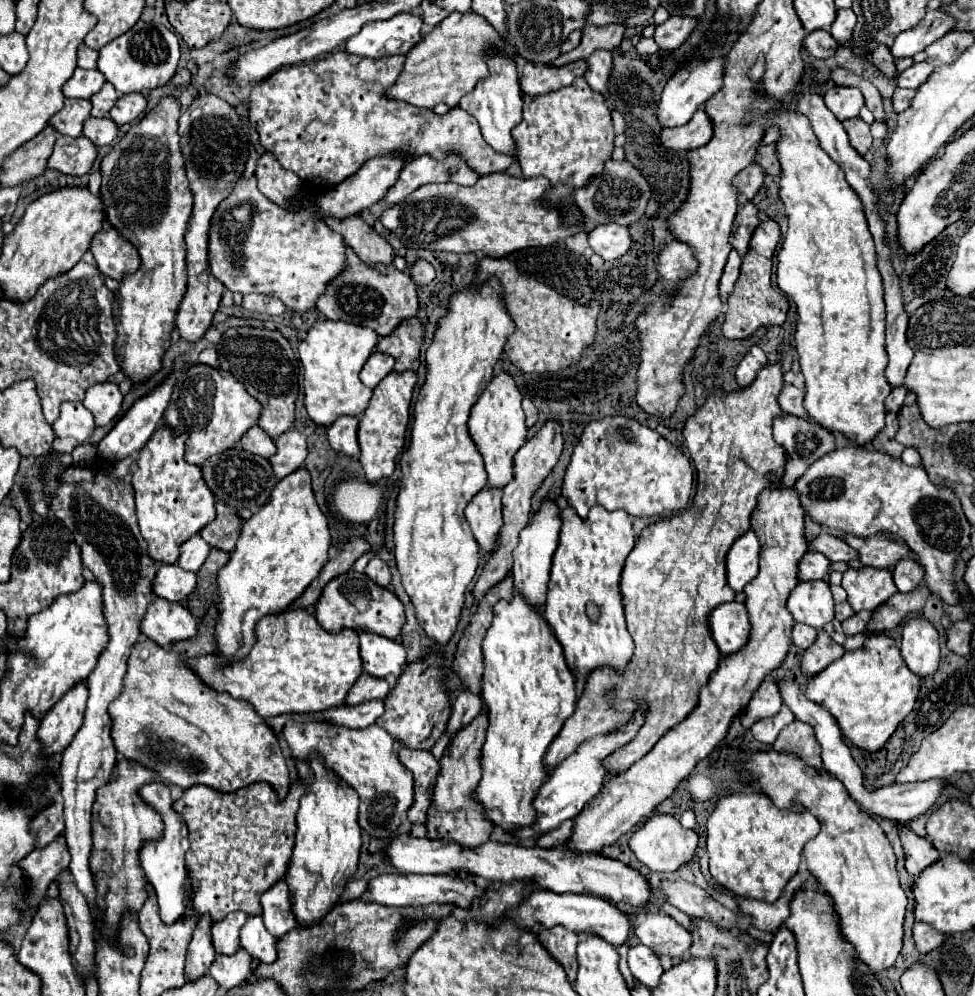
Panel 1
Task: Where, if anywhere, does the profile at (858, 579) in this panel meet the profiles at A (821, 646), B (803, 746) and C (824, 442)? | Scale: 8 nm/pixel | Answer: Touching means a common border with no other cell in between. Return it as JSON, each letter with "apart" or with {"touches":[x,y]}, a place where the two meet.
{"A":"apart","B":"apart","C":"apart"}

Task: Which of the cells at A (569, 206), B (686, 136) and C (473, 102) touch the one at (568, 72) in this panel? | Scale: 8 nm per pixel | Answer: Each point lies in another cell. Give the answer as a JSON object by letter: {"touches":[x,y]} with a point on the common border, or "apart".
{"A":{"touches":[555,89]},"B":"apart","C":{"touches":[520,87]}}

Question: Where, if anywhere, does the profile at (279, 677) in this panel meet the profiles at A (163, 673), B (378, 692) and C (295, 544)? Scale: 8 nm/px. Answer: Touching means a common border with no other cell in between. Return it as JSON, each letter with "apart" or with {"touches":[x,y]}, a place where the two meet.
{"A":{"touches":[223,691]},"B":{"touches":[351,687]},"C":{"touches":[255,636]}}

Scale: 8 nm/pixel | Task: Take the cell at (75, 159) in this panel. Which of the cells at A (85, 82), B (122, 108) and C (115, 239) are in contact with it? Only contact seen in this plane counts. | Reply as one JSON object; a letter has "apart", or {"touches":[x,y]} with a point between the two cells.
{"A":"apart","B":"apart","C":"apart"}

